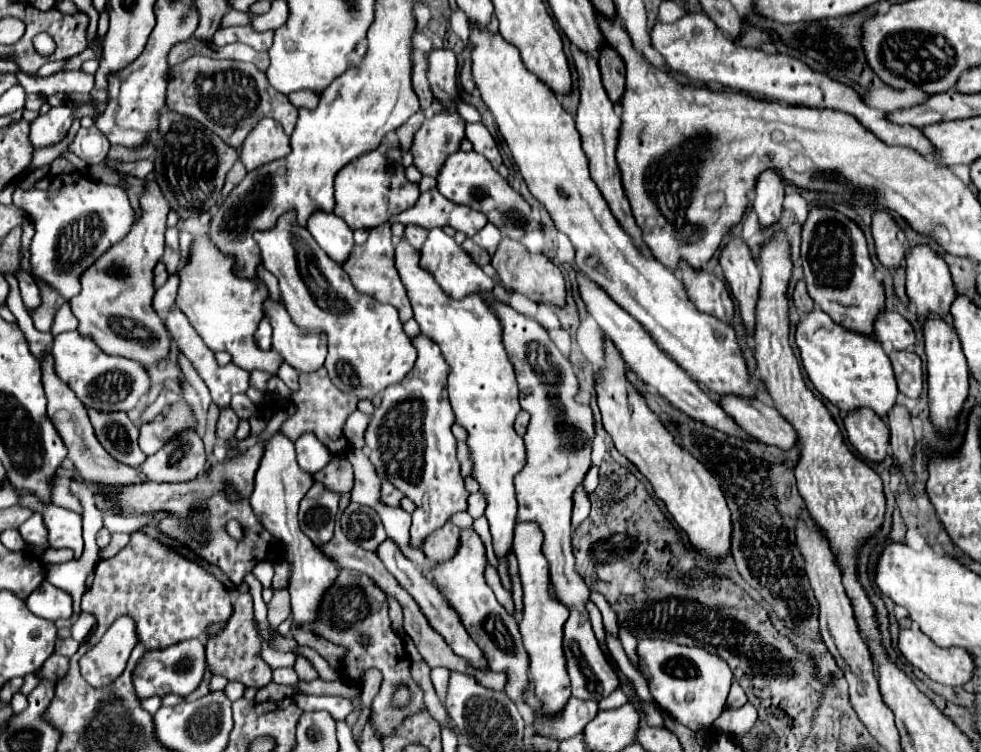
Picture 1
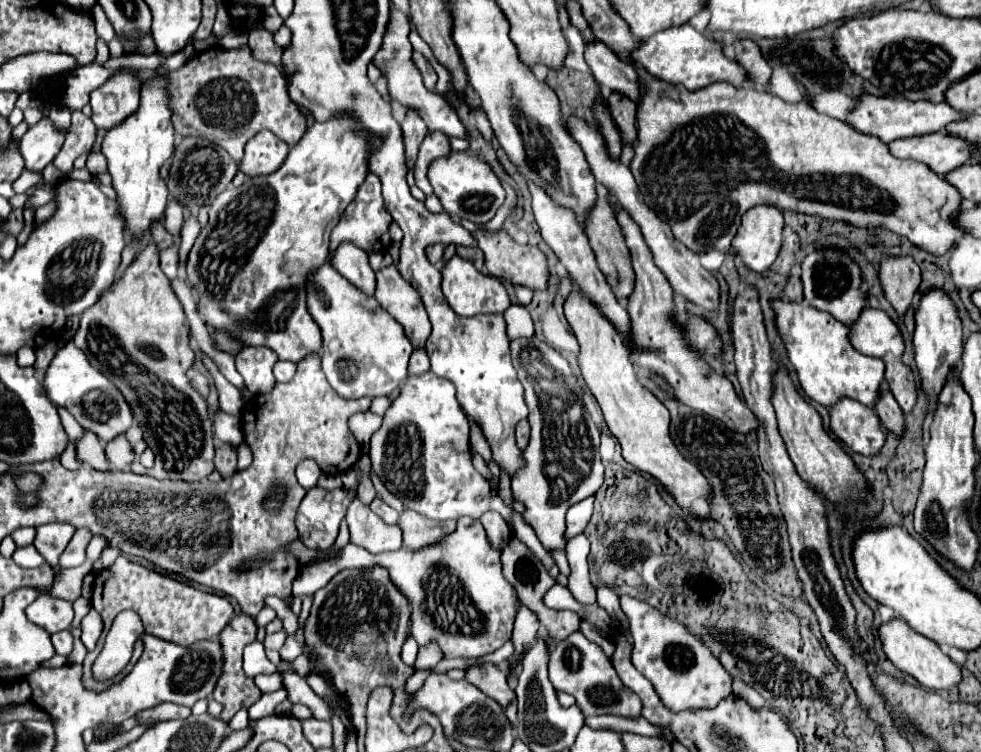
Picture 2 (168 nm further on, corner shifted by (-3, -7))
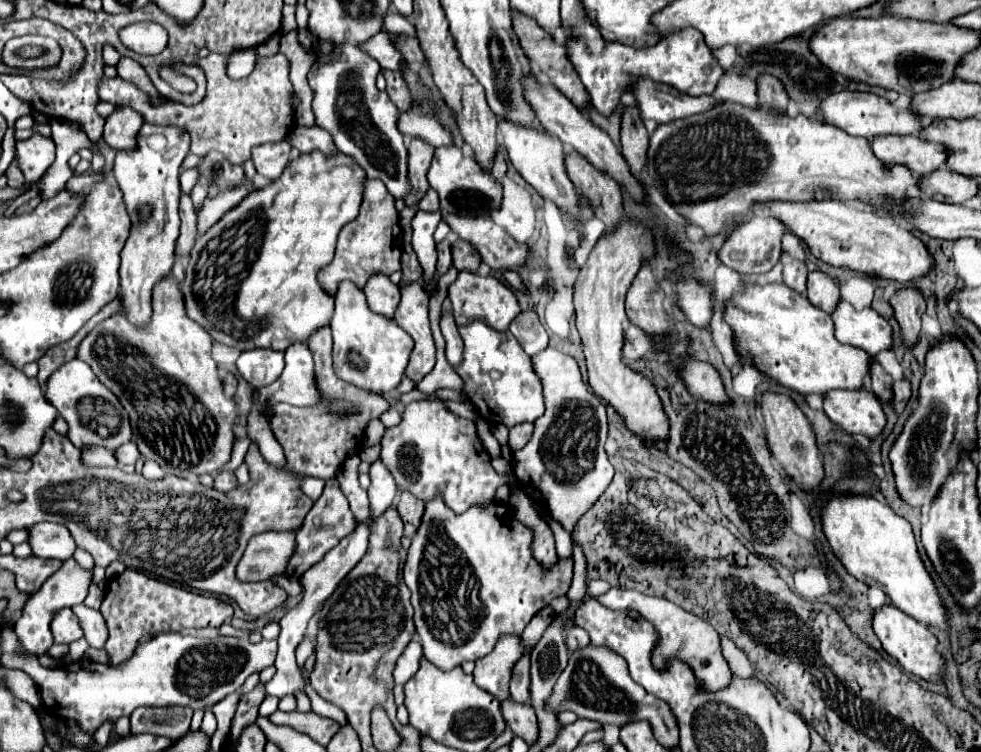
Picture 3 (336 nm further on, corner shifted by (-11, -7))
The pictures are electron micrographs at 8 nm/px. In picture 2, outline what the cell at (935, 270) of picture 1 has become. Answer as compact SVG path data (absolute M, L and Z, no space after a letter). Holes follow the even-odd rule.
M927 290L919 302L919 310L915 312L915 334L913 334L913 346L915 346L915 362L921 376L921 390L925 392L929 404L937 404L941 386L945 386L949 372L957 366L957 362L963 356L963 330L961 320L957 316L957 310L953 308L953 302L943 290Z

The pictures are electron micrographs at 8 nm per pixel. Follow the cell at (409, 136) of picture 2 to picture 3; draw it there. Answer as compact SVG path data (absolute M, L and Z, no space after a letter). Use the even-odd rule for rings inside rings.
M413 138L409 144L409 184L411 184L411 196L405 198L407 206L413 206L421 200L421 196L427 192L429 182L427 182L427 170L431 164L431 158L435 154L435 148L421 140Z

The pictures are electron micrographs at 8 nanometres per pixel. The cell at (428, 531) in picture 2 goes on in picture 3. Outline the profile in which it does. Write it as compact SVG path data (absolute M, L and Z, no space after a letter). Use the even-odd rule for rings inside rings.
M403 492L397 510L399 510L399 514L401 514L403 522L405 522L405 536L413 538L415 532L419 530L419 526L421 526L421 518L425 514L425 502L417 500L409 492Z

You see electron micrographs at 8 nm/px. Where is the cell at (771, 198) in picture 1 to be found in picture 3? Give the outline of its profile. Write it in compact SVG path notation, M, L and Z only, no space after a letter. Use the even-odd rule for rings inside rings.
M751 216L749 222L741 224L719 250L719 260L741 272L741 274L765 274L769 272L781 258L781 238L785 234L785 224L775 216Z

